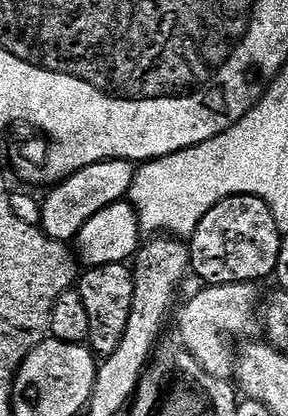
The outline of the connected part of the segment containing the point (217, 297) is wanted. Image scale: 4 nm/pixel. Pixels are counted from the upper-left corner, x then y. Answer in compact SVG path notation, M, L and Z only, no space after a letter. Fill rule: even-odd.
M236 283L235 285L215 285L214 287L210 287L208 285L202 286L200 288L202 291L198 293L198 295L193 295L189 300L185 303L185 308L182 309L181 312L178 310L175 315L175 323L177 319L177 335L181 340L179 340L180 346L191 352L191 354L195 357L195 361L199 361L199 365L203 365L203 369L207 373L211 373L215 377L219 377L220 379L232 380L235 375L235 351L232 343L232 339L241 339L244 340L246 337L244 335L249 335L253 330L258 330L259 327L259 299L257 303L257 290L259 290L258 284L256 283Z

